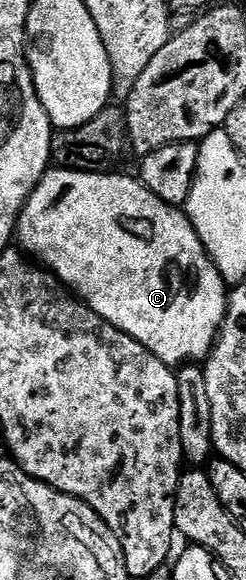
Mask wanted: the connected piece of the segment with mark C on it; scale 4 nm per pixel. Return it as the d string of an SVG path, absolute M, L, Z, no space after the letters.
M61 168L47 170L18 214L18 223L16 225L17 245L31 259L37 260L50 273L57 276L67 290L81 298L105 322L112 324L117 330L122 330L128 336L132 336L140 344L144 344L144 348L148 348L148 352L152 352L152 356L159 358L166 366L178 368L181 362L194 362L197 358L199 360L205 359L210 351L213 350L215 342L218 341L218 331L222 329L222 322L226 319L228 284L220 276L214 261L206 254L204 244L200 240L196 228L190 222L190 217L186 215L185 209L169 206L164 200L160 200L160 196L156 196L137 177L131 176L129 178L126 174L114 173L63 170Z

